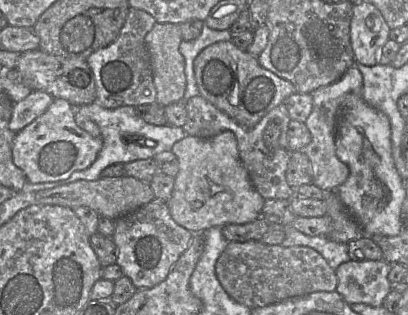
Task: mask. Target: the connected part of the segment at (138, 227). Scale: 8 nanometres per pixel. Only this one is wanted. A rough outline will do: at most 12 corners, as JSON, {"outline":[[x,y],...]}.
{"outline":[[155,198],[116,220],[117,264],[163,282],[194,233]]}

